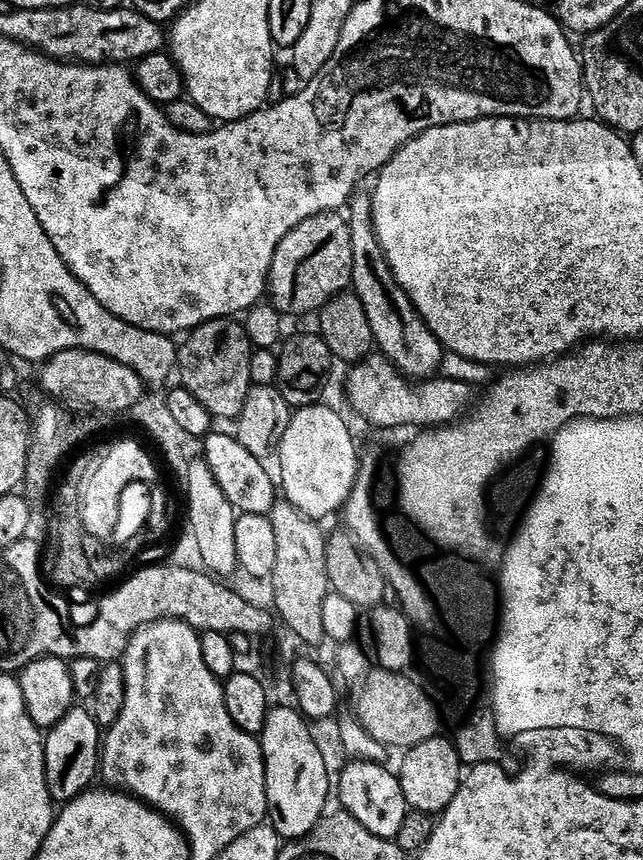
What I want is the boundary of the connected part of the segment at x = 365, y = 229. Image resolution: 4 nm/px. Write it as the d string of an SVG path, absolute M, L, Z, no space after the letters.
M360 179L356 183L355 190L352 192L352 199L348 204L348 211L350 210L351 215L347 216L346 223L348 225L348 236L351 238L352 254L352 283L350 286L356 294L355 299L357 303L362 307L372 334L373 343L382 352L380 353L381 357L389 361L401 376L422 380L437 371L437 368L441 365L442 356L441 353L412 348L410 338L406 334L406 326L372 268L374 254L377 255L379 251L379 244L376 241L375 232L372 228L373 187L373 183L369 179Z

